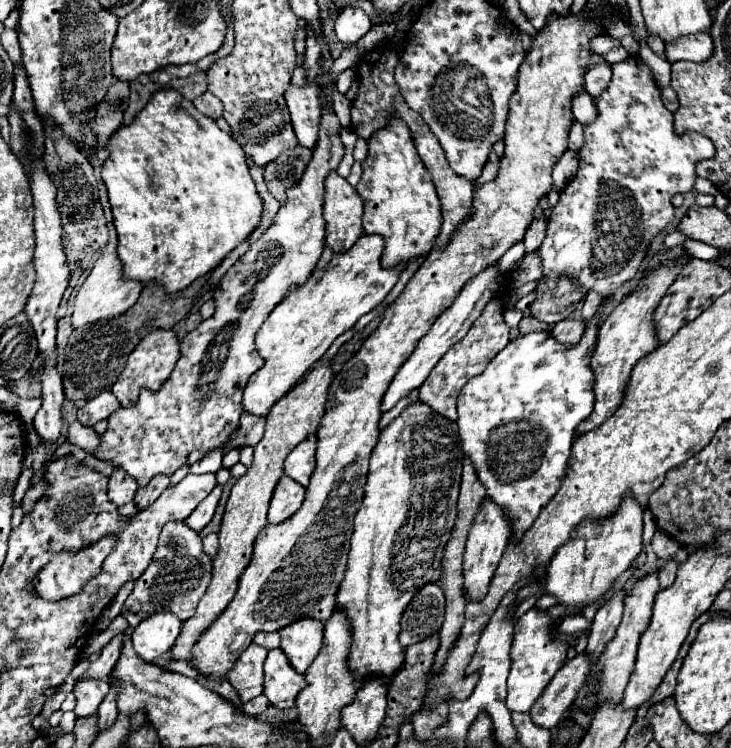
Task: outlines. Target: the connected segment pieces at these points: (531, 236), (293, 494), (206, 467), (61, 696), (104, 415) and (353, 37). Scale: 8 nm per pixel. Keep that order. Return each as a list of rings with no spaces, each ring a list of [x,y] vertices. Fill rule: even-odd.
[[[538,217],[538,219],[534,219],[530,223],[530,227],[528,227],[526,235],[524,235],[524,249],[526,249],[526,253],[538,251],[544,235],[546,235],[546,221],[544,221],[544,217]]]
[[[284,475],[274,489],[268,521],[270,523],[286,521],[296,509],[300,509],[302,501],[304,501],[304,487],[294,479],[290,479],[288,475]]]
[[[224,447],[216,449],[216,451],[206,451],[200,461],[190,465],[190,473],[196,473],[196,475],[198,473],[216,473],[222,467],[222,455],[224,455]]]
[[[57,691],[54,696],[50,696],[46,699],[41,714],[44,717],[49,718],[54,711],[60,709],[61,704],[65,700],[65,698],[66,694],[63,691]]]
[[[110,391],[100,393],[100,395],[88,399],[82,409],[78,409],[78,421],[86,427],[92,427],[94,423],[108,419],[118,407],[120,407],[120,403]]]
[[[346,7],[340,11],[338,19],[336,19],[336,37],[342,43],[358,43],[360,37],[364,37],[368,33],[368,29],[372,27],[368,15],[358,9],[358,7]]]

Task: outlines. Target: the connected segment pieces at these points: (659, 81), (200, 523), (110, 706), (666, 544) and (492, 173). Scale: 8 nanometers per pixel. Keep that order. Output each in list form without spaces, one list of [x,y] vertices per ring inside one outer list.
[[[640,45],[640,59],[652,69],[652,75],[656,79],[656,85],[660,89],[670,85],[670,63],[664,61],[662,57],[656,57],[648,45]]]
[[[216,485],[216,487],[212,489],[212,493],[196,507],[196,511],[192,511],[192,515],[190,515],[184,523],[186,523],[190,529],[194,529],[194,531],[200,531],[204,525],[208,525],[210,519],[212,519],[212,515],[214,515],[214,511],[216,511],[220,493],[222,493],[222,487]]]
[[[112,687],[110,689],[110,693],[108,693],[108,697],[100,703],[100,707],[98,707],[98,731],[104,731],[104,729],[108,729],[114,721],[116,721],[116,717],[118,717],[118,711],[116,711],[116,689]]]
[[[656,531],[654,533],[654,537],[652,537],[652,549],[654,549],[654,553],[660,557],[660,559],[672,559],[674,555],[676,555],[676,551],[678,551],[678,543],[670,537],[670,535],[666,535],[664,531]]]
[[[490,153],[490,159],[488,159],[488,163],[484,165],[484,171],[482,171],[480,179],[476,179],[476,183],[474,183],[474,185],[482,185],[482,183],[488,183],[488,181],[492,181],[492,179],[496,177],[496,173],[498,173],[498,157],[496,157],[494,153]]]

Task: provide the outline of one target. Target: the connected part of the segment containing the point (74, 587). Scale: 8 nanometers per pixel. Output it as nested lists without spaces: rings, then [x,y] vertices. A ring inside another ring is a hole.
[[[104,535],[104,539],[98,539],[96,543],[70,553],[70,551],[62,551],[58,555],[52,557],[52,561],[48,561],[36,575],[34,575],[34,591],[46,599],[46,601],[58,601],[70,595],[76,595],[82,591],[84,583],[88,583],[88,579],[94,579],[100,571],[102,571],[102,563],[104,559],[110,555],[112,547],[116,543],[116,535]]]

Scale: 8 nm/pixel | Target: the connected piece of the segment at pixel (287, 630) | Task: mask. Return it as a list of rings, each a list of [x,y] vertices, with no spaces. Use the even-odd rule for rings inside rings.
[[[300,619],[278,631],[282,639],[280,649],[298,673],[304,673],[312,659],[318,655],[322,647],[322,631],[324,623],[318,619]]]

